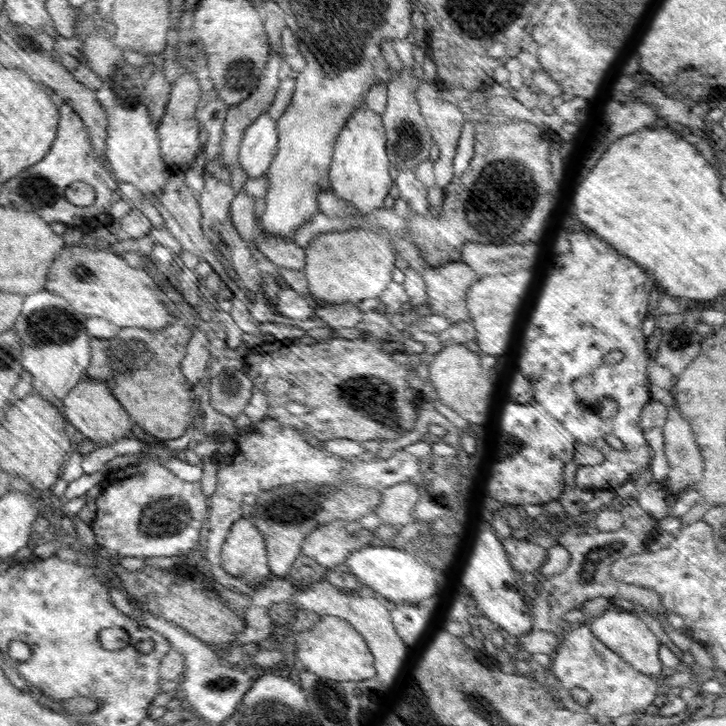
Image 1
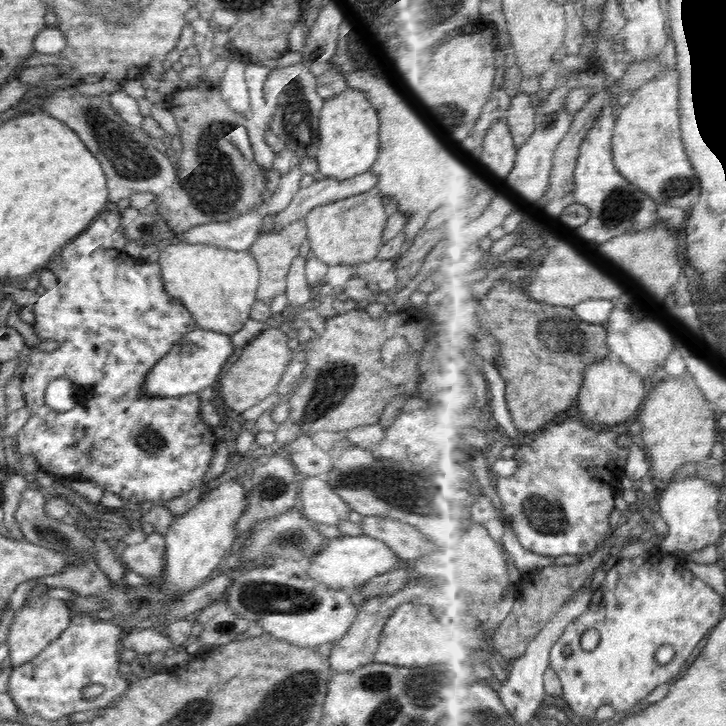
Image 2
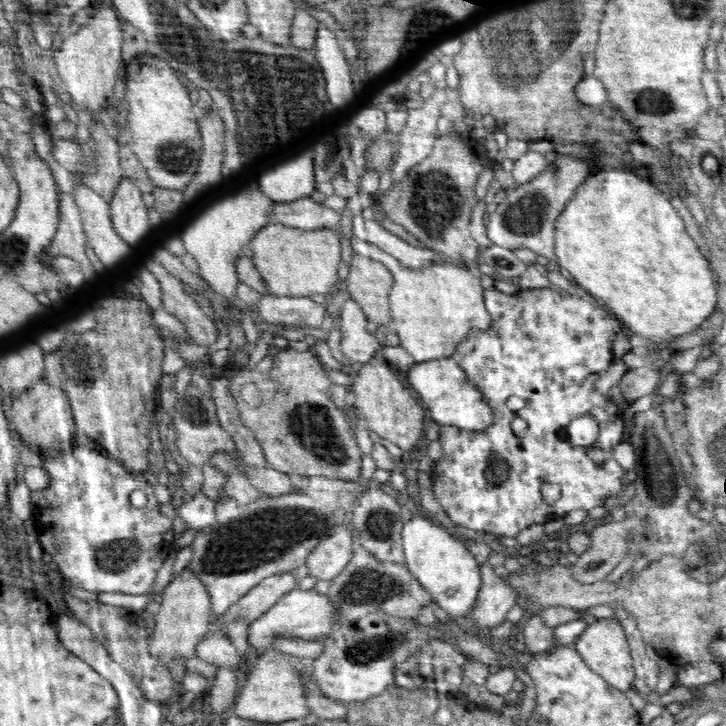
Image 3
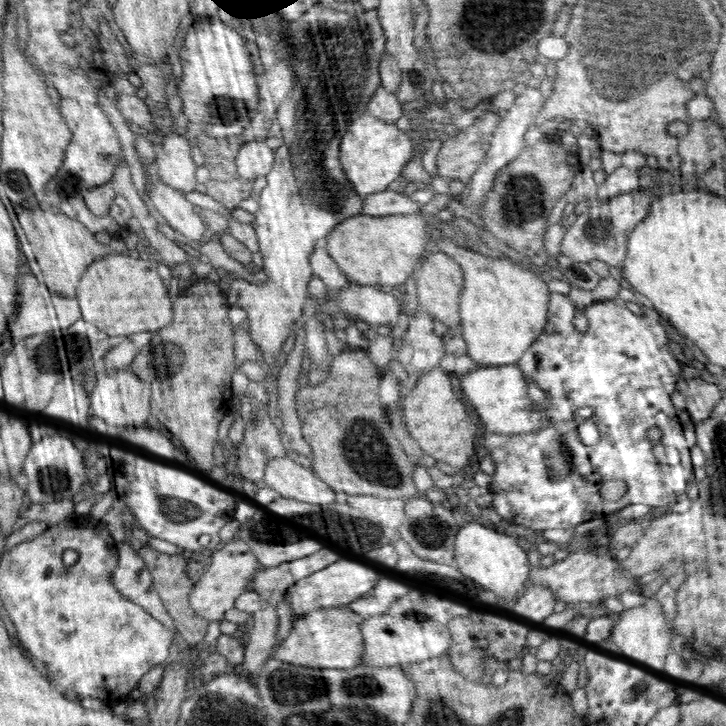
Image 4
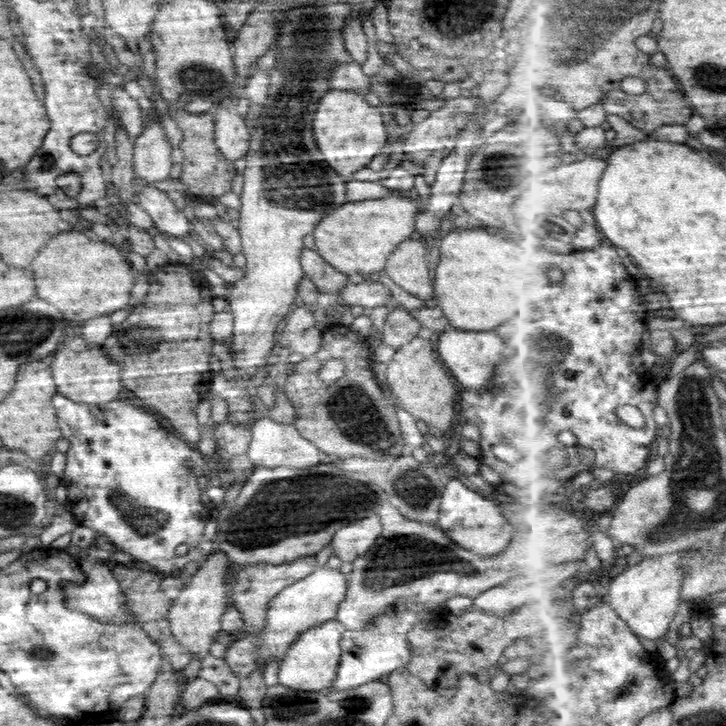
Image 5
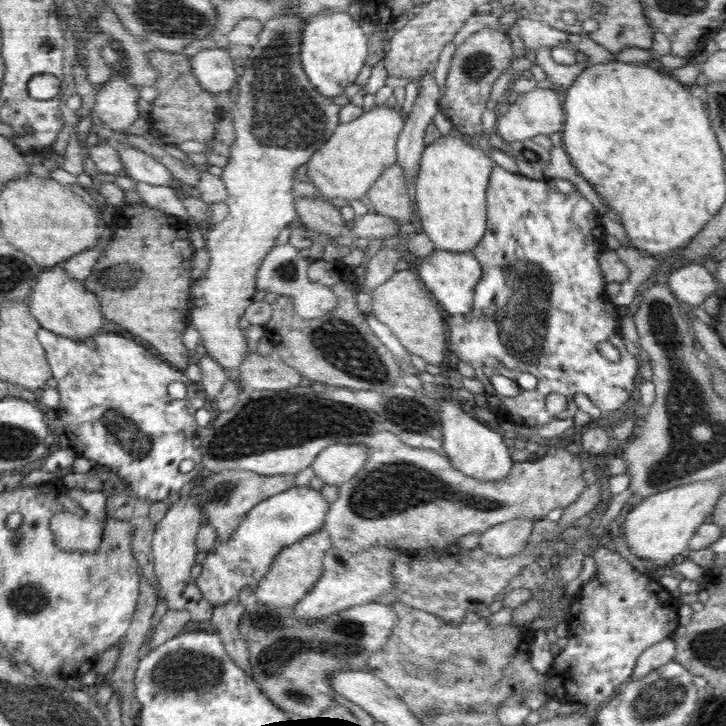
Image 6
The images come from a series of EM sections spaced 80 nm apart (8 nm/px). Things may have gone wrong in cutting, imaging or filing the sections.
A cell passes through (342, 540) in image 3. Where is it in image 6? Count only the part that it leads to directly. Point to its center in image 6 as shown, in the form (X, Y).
(339, 463)

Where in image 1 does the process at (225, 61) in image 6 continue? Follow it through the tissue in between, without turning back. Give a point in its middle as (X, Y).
(259, 148)

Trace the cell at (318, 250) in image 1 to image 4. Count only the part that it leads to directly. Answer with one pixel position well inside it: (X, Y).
(373, 249)

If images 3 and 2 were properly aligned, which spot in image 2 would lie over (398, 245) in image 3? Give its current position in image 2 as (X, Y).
(246, 219)

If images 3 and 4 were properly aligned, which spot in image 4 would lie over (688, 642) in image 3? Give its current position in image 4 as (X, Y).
(720, 639)

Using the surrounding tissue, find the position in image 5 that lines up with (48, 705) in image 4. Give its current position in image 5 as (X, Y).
(25, 723)

